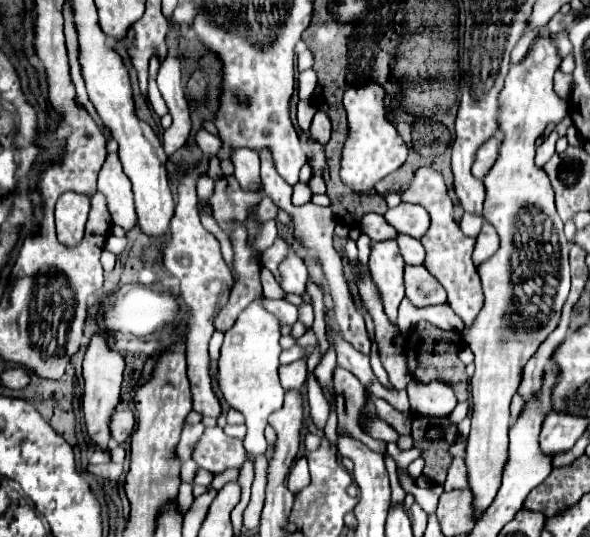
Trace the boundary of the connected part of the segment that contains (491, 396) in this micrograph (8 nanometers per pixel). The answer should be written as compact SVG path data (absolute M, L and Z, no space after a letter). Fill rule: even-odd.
M538 35L528 55L516 67L510 67L498 95L500 107L496 121L500 151L494 167L484 177L484 219L498 231L500 249L488 259L488 263L478 267L486 303L476 321L462 331L462 341L472 349L476 365L470 379L472 429L466 445L466 473L468 489L472 491L474 521L478 521L490 507L502 483L502 471L508 459L510 401L522 383L522 369L546 337L558 327L570 291L570 243L564 237L562 221L554 207L554 189L550 179L544 169L534 165L536 139L544 133L548 123L560 121L568 115L568 103L560 99L552 87L552 77L560 63L562 57L554 39L550 35ZM534 317L536 325L532 327L530 323Z

